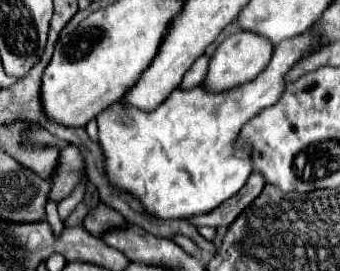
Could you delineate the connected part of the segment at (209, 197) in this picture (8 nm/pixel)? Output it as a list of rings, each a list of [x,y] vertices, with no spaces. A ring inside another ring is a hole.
[[[297,35],[289,41],[281,41],[275,47],[273,59],[263,73],[255,81],[239,85],[235,89],[223,93],[207,93],[201,85],[191,91],[175,89],[153,113],[143,113],[135,107],[127,107],[121,103],[111,105],[97,117],[99,125],[99,145],[105,159],[105,175],[109,183],[121,191],[131,193],[137,197],[149,215],[159,219],[181,219],[181,217],[197,217],[217,209],[223,201],[233,197],[251,175],[251,161],[249,149],[235,149],[233,143],[241,131],[241,127],[257,115],[261,109],[271,107],[279,97],[281,89],[285,89],[285,73],[289,67],[305,57],[309,47],[309,35]]]

